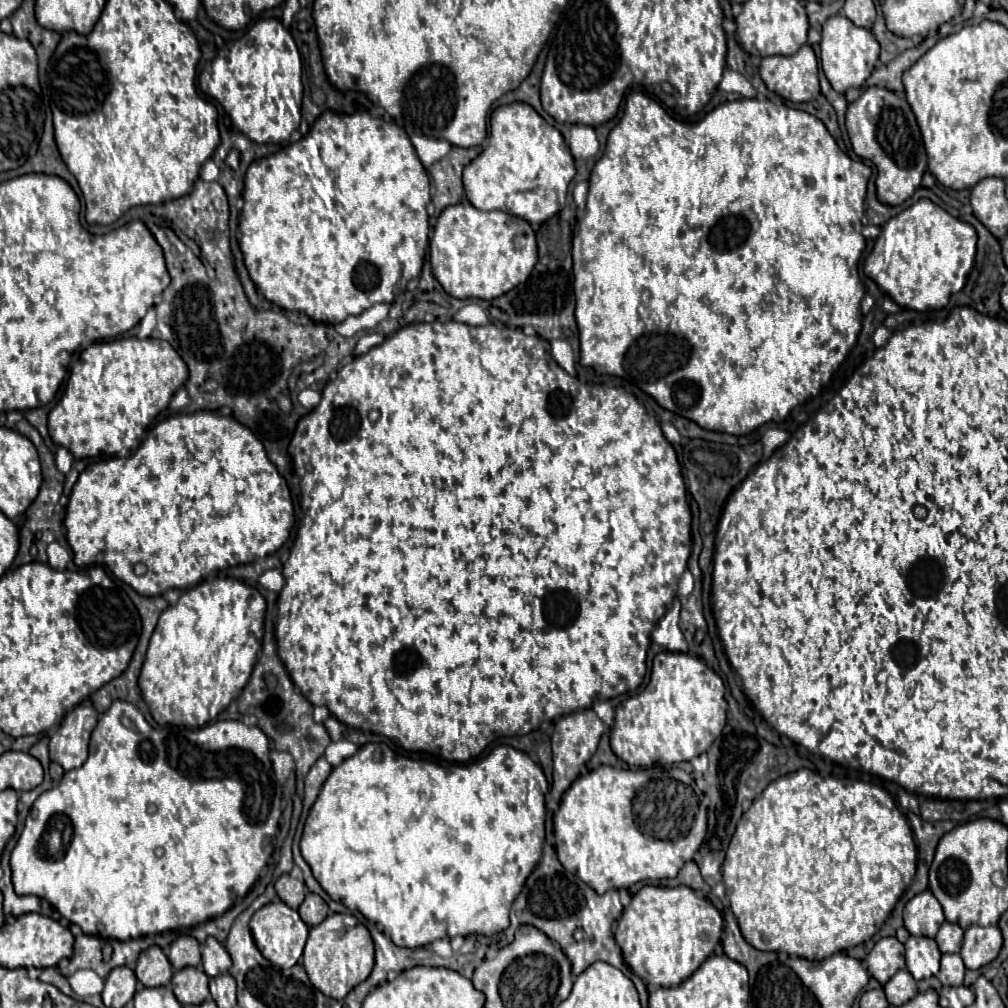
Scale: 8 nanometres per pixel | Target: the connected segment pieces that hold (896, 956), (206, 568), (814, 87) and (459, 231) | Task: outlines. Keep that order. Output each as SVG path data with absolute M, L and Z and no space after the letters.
M881 938L865 958L873 978L885 984L897 970L905 968L905 948L897 938Z
M197 410L193 414L175 414L175 416L159 422L155 428L151 428L147 438L141 442L139 450L133 452L131 456L109 458L109 460L93 462L91 466L87 466L73 486L65 515L66 539L68 546L73 550L73 562L77 566L89 566L89 564L101 562L119 580L133 586L143 596L157 596L169 588L185 590L189 586L199 584L211 572L217 572L217 570L223 570L229 566L237 566L237 564L255 562L257 558L269 556L277 548L281 548L281 544L289 538L291 526L293 526L291 492L285 484L285 478L279 474L275 464L267 458L267 452L261 446L261 440L247 426L237 422L233 416L223 416L219 412L209 412L209 410Z
M809 44L791 56L767 56L759 74L765 86L791 102L809 102L819 96L819 66Z
M469 202L447 206L439 214L429 250L433 274L453 298L499 298L525 282L537 262L537 242L529 222L499 210L479 210Z

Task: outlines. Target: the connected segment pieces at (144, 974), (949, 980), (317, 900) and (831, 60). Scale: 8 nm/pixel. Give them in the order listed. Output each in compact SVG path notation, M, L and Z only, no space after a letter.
M149 946L141 952L135 974L143 986L167 986L173 976L173 966L159 946Z
M943 954L941 956L941 970L939 970L937 978L943 986L961 986L965 970L967 968L965 968L963 958L959 954Z
M309 892L309 894L305 896L305 900L303 900L303 904L299 906L297 912L301 914L303 922L311 928L311 926L317 926L319 922L323 922L323 920L327 918L327 914L329 914L329 906L325 904L325 900L323 900L321 896Z
M843 14L831 16L823 24L821 34L823 34L821 68L823 68L829 84L833 86L833 90L843 94L847 88L861 88L863 82L871 76L871 72L879 60L879 44L875 40L875 36L869 30L859 28L853 22L849 22L849 18L845 18Z

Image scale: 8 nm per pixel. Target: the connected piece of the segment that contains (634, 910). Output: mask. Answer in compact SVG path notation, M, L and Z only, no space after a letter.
M643 886L623 910L615 940L623 950L625 962L639 978L657 986L677 986L713 954L715 944L721 940L721 930L723 918L719 910L707 898L697 898L691 888Z

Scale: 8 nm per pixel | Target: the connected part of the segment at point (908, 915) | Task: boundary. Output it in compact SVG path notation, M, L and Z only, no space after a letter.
M925 890L917 896L913 896L903 910L905 928L913 936L935 936L939 926L945 922L943 908L933 896L931 890Z

